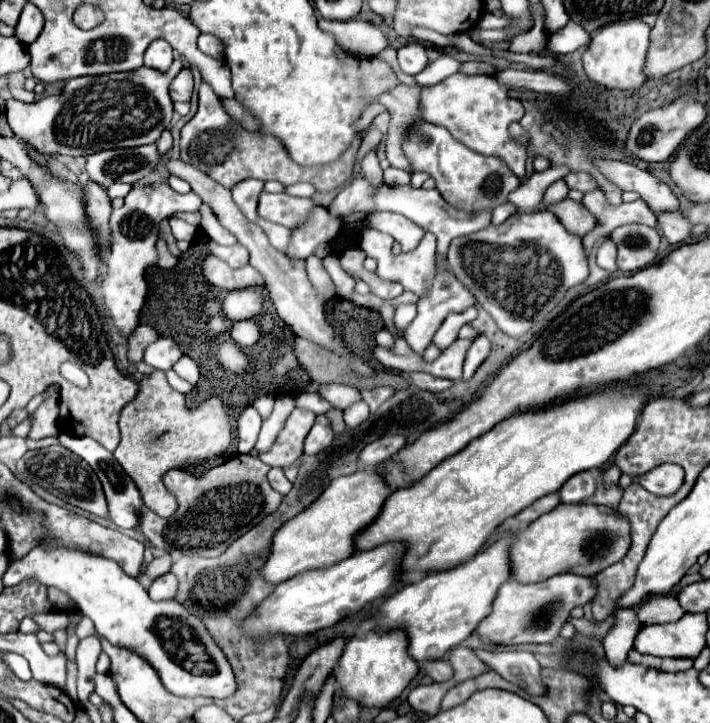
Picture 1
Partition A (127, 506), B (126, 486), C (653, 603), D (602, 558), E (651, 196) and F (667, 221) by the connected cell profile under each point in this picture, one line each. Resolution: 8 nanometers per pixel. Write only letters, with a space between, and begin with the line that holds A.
A B
C
D
E
F

